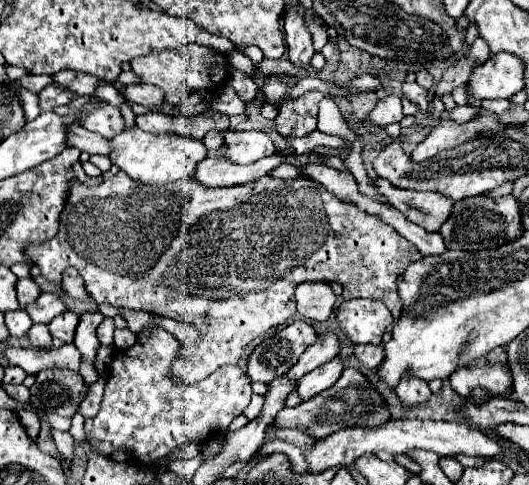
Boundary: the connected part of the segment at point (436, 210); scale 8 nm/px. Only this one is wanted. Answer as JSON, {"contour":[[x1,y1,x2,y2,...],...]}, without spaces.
{"contour":[[384,178,372,180,378,194,386,198,386,202,400,210,410,222,426,228,428,232,438,232,442,222,450,216,450,198,440,198,436,192,414,192,414,190,398,190]]}

